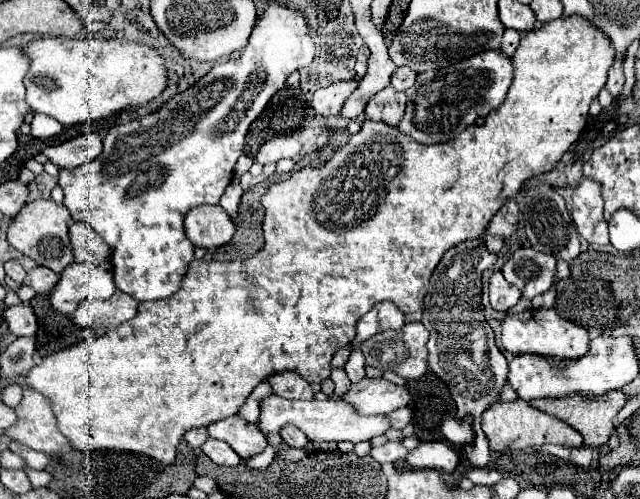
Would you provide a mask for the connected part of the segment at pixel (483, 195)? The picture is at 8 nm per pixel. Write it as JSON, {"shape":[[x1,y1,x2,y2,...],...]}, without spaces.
{"shape":[[562,16,554,22,546,22,540,28,530,30,528,34,522,36,516,52,512,54,512,66,514,66,514,78,510,84,510,90,504,98,504,102,492,110,486,116,486,122,482,126,468,126,458,138,438,144,438,146,422,146,420,142,414,142,412,138,406,138,404,134,398,134,396,128,386,126,384,122,370,122,364,120,362,130,354,136,350,136,348,144,336,150,330,162,326,162,320,168,300,168,292,176,272,184,268,192,262,196,262,206,266,210,264,220,262,220,262,230,264,230,264,248,256,252,248,260,230,260,230,262,204,262,204,260,194,260,190,264,190,270,182,282,182,290,178,294,166,298,166,300,154,300,154,302,142,302,138,308,138,314,122,322,118,328,106,332,100,338,94,340,84,340,76,346,64,348,56,354,44,356,40,364,32,366,28,370,24,382,26,388,42,394,48,398,50,408,58,420,58,430,68,438,70,446,80,450,80,452,94,452,94,450,128,450,128,452,138,452,146,454,162,464,172,464,176,458,176,448,180,438,194,426,210,426,216,420,234,416,238,408,246,402,250,392,262,382,268,380,274,374,282,372,298,372,306,382,322,382,324,378,330,376,330,360,336,354,338,348,350,344,356,334,356,322,362,314,370,310,376,302,382,300,392,300,404,314,412,314,424,308,424,296,428,294,428,282,430,274,434,272,434,266,440,262,442,254,450,248,456,246,458,242,464,242,466,238,482,238,490,218,502,208,502,202,506,198,514,198,522,184,530,176,538,176,544,172,550,172,556,168,558,160,564,156,564,152,578,140,586,118,588,118,588,108,590,102,598,96,598,92,606,84,606,76,610,66,614,64,614,46,602,34,598,26,594,26,590,20,582,16]]}

